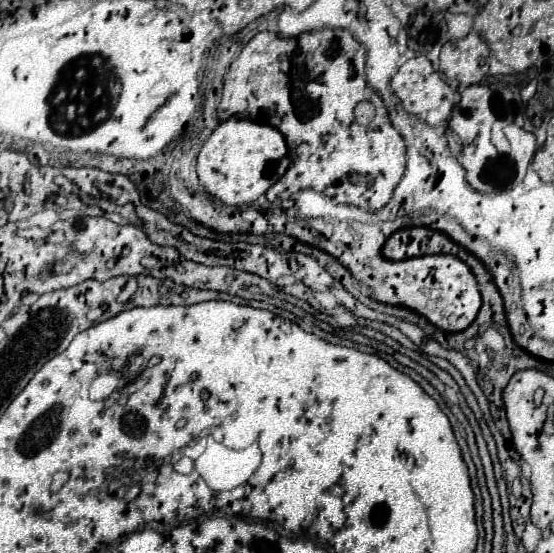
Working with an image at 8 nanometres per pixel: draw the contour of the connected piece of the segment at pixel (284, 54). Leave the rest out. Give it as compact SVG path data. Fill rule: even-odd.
M321 29L303 33L295 39L283 39L275 33L257 33L231 63L225 75L223 99L217 111L219 119L245 117L257 123L267 123L279 129L287 141L291 165L287 173L267 191L269 201L287 199L303 189L315 189L335 203L347 203L369 211L389 203L393 189L405 171L405 143L399 131L391 125L381 97L365 81L365 49L345 29ZM361 101L375 105L375 119L369 125L359 125L353 119L353 109Z

